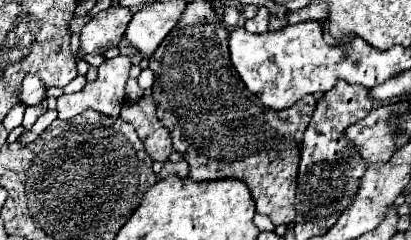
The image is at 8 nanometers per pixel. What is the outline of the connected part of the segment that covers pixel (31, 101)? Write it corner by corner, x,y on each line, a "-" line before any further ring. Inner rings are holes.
26,75
18,93
20,93
20,101
24,105
38,105
46,97
44,83
36,75

